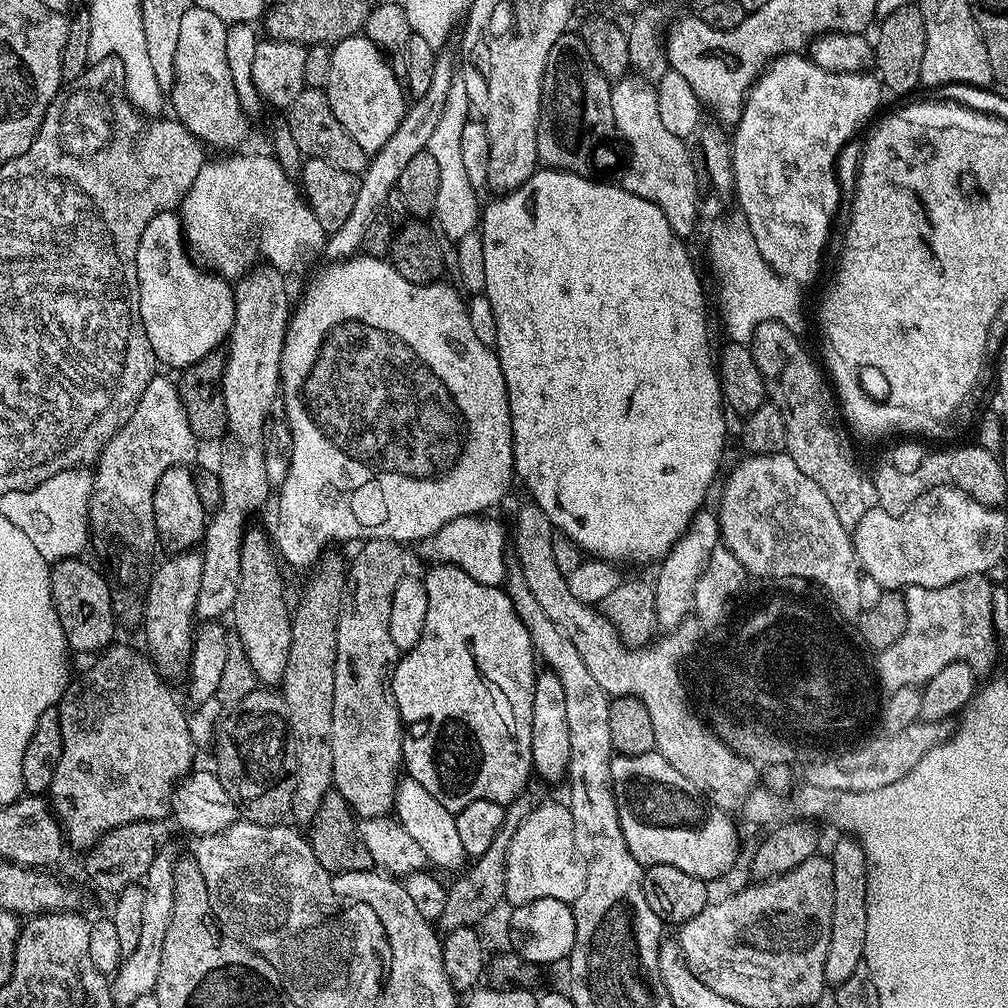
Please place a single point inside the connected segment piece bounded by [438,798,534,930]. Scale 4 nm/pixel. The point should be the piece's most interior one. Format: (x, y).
(475, 895)

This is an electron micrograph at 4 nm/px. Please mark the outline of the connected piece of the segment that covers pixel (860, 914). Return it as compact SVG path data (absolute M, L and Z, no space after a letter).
M840 838L830 851L834 866L834 910L830 918L830 947L826 949L825 985L835 986L861 971L866 950L866 854L860 841Z

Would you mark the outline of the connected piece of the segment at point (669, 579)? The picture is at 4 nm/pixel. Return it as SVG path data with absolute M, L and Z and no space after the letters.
M701 510L693 516L690 526L678 538L676 545L659 561L654 579L654 606L656 622L661 629L674 630L687 618L693 615L694 586L698 586L698 578L702 578L702 570L706 570L706 562L710 562L710 554L721 547L720 520L715 511Z

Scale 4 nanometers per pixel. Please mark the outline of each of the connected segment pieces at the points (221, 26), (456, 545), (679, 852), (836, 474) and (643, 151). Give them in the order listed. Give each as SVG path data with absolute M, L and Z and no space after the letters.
M194 6L186 10L182 18L182 27L178 29L178 50L174 58L176 81L170 89L170 108L173 108L175 119L200 139L205 145L214 144L224 150L236 150L248 136L248 116L240 105L240 92L236 89L236 80L232 77L232 64L228 61L229 25L218 18L213 11Z
M481 514L454 518L454 522L446 522L433 536L419 541L418 548L432 564L454 564L470 574L474 582L482 582L482 586L501 587L510 571L510 536L506 528L504 532L503 526L490 517Z
M653 750L637 756L613 755L610 766L612 793L618 806L622 838L626 838L626 846L630 854L642 865L661 864L662 866L678 866L678 870L686 870L686 874L694 874L694 878L705 882L713 882L719 876L724 876L736 864L740 856L740 836L736 833L736 824L729 813L723 808L716 807L666 758Z
M777 320L757 324L750 337L754 362L758 362L758 370L762 370L768 400L786 422L788 456L794 458L798 470L826 494L830 506L834 506L834 514L838 514L838 522L842 522L844 528L855 530L868 513L868 499L873 499L874 484L871 479L864 480L860 473L860 464L852 449L853 437L838 411L838 400L825 369L812 361L811 354L796 336L799 335L793 329Z
M625 78L622 80L617 80L615 81L615 83L612 84L612 105L614 106L614 122L616 123L616 129L618 129L618 131L620 132L620 138L621 140L624 141L627 151L630 153L630 155L628 156L628 166L627 168L624 169L622 173L623 188L626 191L628 191L630 194L638 194L638 198L646 198L646 202L654 202L654 206L658 206L658 210L662 210L662 214L666 214L666 222L670 222L670 226L674 230L674 234L676 236L681 237L681 238L689 238L688 236L694 235L696 232L696 219L698 219L700 216L700 184L698 181L696 181L696 168L694 165L692 165L692 156L690 153L688 153L687 146L684 145L687 143L685 143L685 141L681 139L681 137L675 136L674 134L670 134L670 130L666 130L666 126L662 122L662 117L658 115L658 98L656 97L655 87L649 86L647 83L641 82L639 79L636 79L636 78Z

